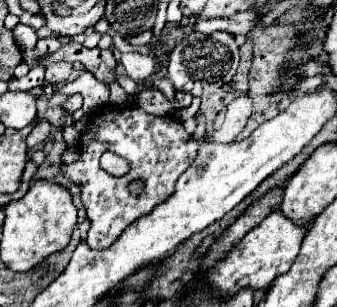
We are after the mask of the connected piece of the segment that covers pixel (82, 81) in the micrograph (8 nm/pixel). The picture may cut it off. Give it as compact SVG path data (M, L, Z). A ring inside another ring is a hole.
M89 71L79 75L75 81L65 83L65 87L57 93L65 93L65 95L81 93L85 99L85 103L83 103L85 115L91 115L109 103L109 85L97 81Z

